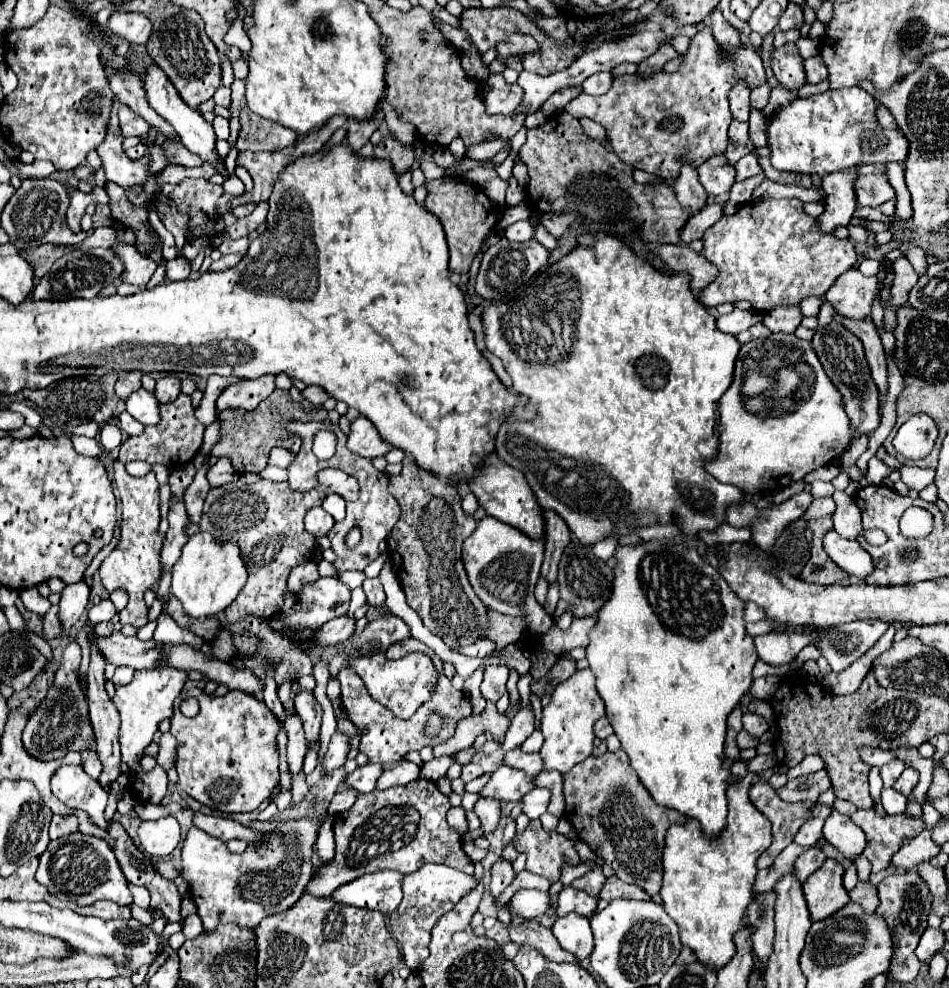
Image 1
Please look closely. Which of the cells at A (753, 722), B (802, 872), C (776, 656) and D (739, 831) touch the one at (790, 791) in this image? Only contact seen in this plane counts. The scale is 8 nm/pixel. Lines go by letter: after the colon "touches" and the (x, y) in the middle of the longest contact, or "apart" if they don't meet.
A: apart
B: apart
C: apart
D: apart

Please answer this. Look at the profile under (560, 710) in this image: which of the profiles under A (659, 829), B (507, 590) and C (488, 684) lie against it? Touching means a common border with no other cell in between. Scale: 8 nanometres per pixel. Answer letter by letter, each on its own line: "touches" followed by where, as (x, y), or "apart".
A: touches (577, 764)
B: apart
C: apart

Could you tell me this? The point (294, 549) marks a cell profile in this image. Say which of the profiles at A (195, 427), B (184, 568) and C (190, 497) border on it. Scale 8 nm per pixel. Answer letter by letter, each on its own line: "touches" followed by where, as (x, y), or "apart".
A: apart
B: touches (242, 560)
C: touches (203, 506)

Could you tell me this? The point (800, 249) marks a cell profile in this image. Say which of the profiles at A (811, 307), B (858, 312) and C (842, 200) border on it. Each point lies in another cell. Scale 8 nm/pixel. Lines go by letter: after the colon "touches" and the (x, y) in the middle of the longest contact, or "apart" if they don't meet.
A: touches (810, 296)
B: touches (835, 280)
C: touches (821, 229)

